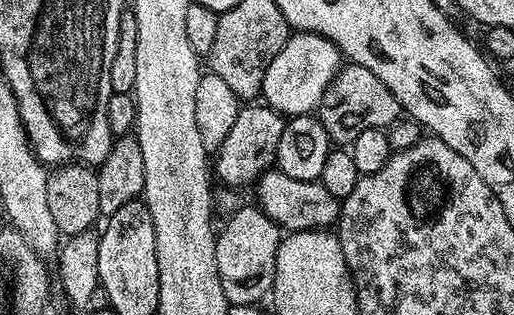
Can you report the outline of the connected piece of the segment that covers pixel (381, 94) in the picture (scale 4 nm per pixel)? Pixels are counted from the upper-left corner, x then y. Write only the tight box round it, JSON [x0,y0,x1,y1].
[318,61,401,145]

